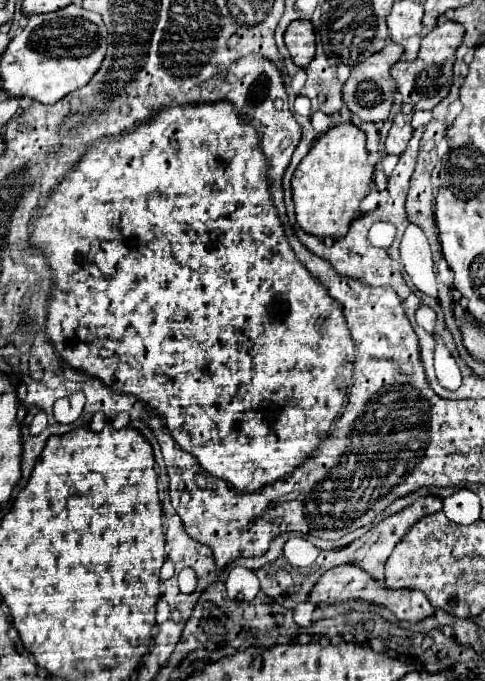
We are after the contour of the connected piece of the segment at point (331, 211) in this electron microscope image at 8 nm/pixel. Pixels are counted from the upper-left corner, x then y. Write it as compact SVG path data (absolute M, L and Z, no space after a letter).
M338 123L322 133L310 153L300 161L292 177L292 199L296 221L306 231L320 239L338 239L346 235L352 219L358 217L360 201L368 195L374 167L368 163L366 133L352 123Z

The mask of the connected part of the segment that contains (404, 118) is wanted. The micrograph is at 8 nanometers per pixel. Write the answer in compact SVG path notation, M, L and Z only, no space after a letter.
M400 111L396 117L394 117L394 123L392 123L392 129L386 137L386 153L394 153L394 155L400 155L410 137L412 137L412 125L410 125L410 119L412 119L412 113L406 113L406 111Z

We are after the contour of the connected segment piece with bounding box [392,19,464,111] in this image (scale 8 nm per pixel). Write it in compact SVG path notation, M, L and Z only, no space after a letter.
M444 19L424 37L420 53L414 61L398 61L392 67L392 79L396 81L396 87L402 93L404 103L408 103L414 111L428 111L448 95L452 83L452 63L456 59L456 47L460 45L462 35L464 29L458 23Z

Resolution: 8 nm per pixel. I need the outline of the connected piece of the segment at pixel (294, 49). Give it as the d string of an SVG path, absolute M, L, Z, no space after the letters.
M310 21L290 23L286 33L284 33L284 43L286 43L288 51L290 51L290 57L292 57L294 65L306 67L312 61L314 49L316 49L312 23Z

